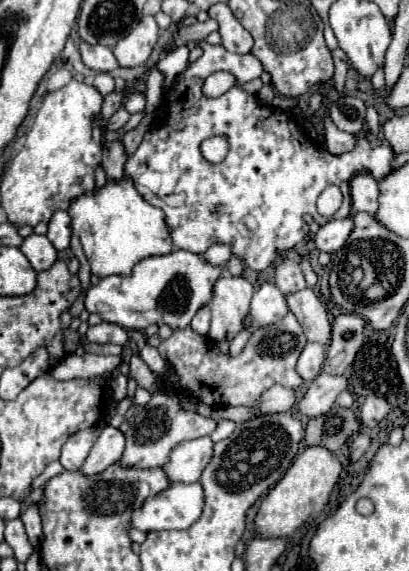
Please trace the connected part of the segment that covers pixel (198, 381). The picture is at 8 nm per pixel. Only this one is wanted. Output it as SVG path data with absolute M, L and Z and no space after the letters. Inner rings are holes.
M291 312L271 324L257 328L251 338L247 340L245 348L237 356L221 354L217 342L211 342L207 336L193 332L189 326L181 330L173 330L173 334L159 344L159 354L167 362L167 370L163 374L153 372L139 354L133 354L129 360L129 378L137 382L139 388L149 390L151 394L159 392L167 384L167 376L173 372L179 386L191 392L199 402L209 406L257 406L261 394L275 384L281 384L291 390L303 388L303 378L297 374L295 364L305 348L305 334L301 324L291 316Z

